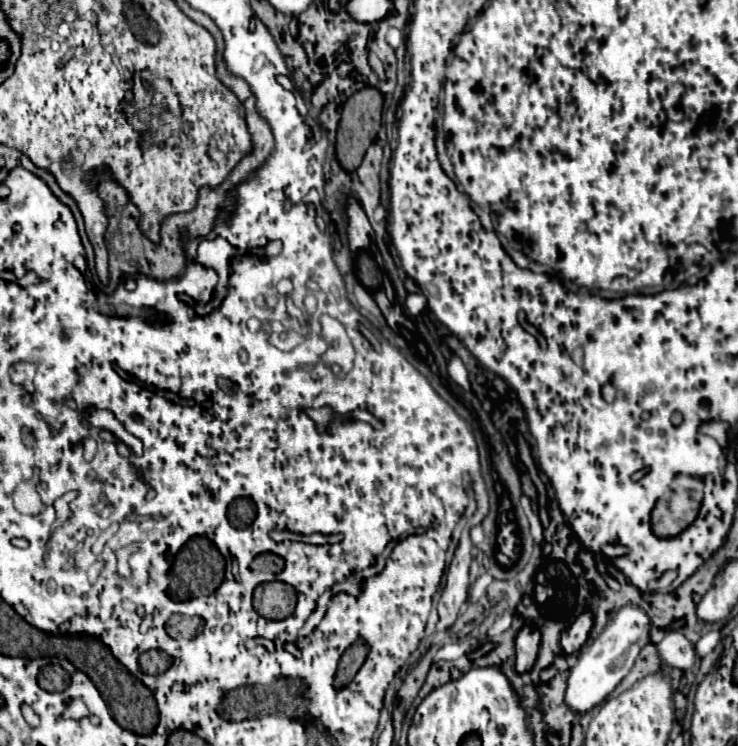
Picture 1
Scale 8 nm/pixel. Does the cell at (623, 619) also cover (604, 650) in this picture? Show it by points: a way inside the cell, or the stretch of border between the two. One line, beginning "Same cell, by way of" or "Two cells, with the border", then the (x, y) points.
Same cell, by way of (613, 654)

